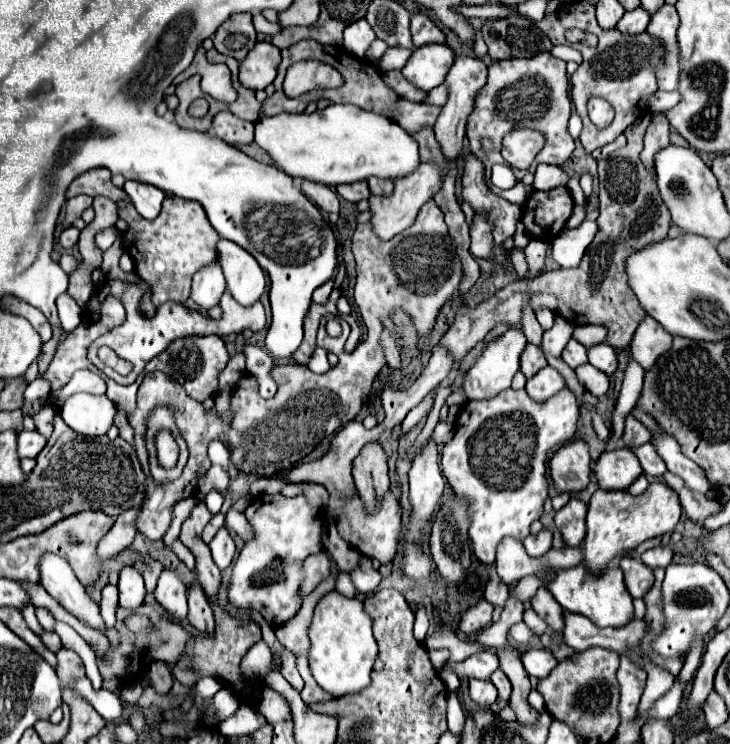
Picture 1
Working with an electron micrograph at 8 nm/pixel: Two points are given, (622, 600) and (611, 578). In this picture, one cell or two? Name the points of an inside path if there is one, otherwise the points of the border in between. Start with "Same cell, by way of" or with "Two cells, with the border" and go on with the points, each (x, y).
Same cell, by way of (616, 588)

